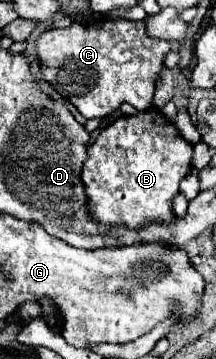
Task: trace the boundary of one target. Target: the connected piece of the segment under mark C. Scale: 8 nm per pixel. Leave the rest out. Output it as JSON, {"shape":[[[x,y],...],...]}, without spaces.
{"shape":[[[102,20],[100,24],[74,22],[68,28],[44,32],[36,42],[42,78],[72,102],[84,118],[104,118],[124,102],[130,102],[136,110],[148,110],[154,98],[154,82],[168,50],[170,44],[166,40],[146,36],[144,24],[130,20]]]}

